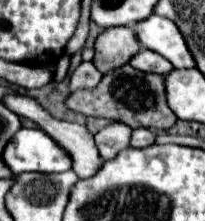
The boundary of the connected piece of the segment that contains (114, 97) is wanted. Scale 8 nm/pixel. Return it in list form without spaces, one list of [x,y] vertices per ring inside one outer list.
[[[130,64],[110,70],[104,74],[100,84],[92,90],[76,90],[66,100],[68,108],[86,116],[106,118],[122,122],[130,128],[152,128],[152,130],[168,130],[176,122],[176,114],[170,110],[166,102],[166,86],[164,76],[148,74],[132,68]]]

